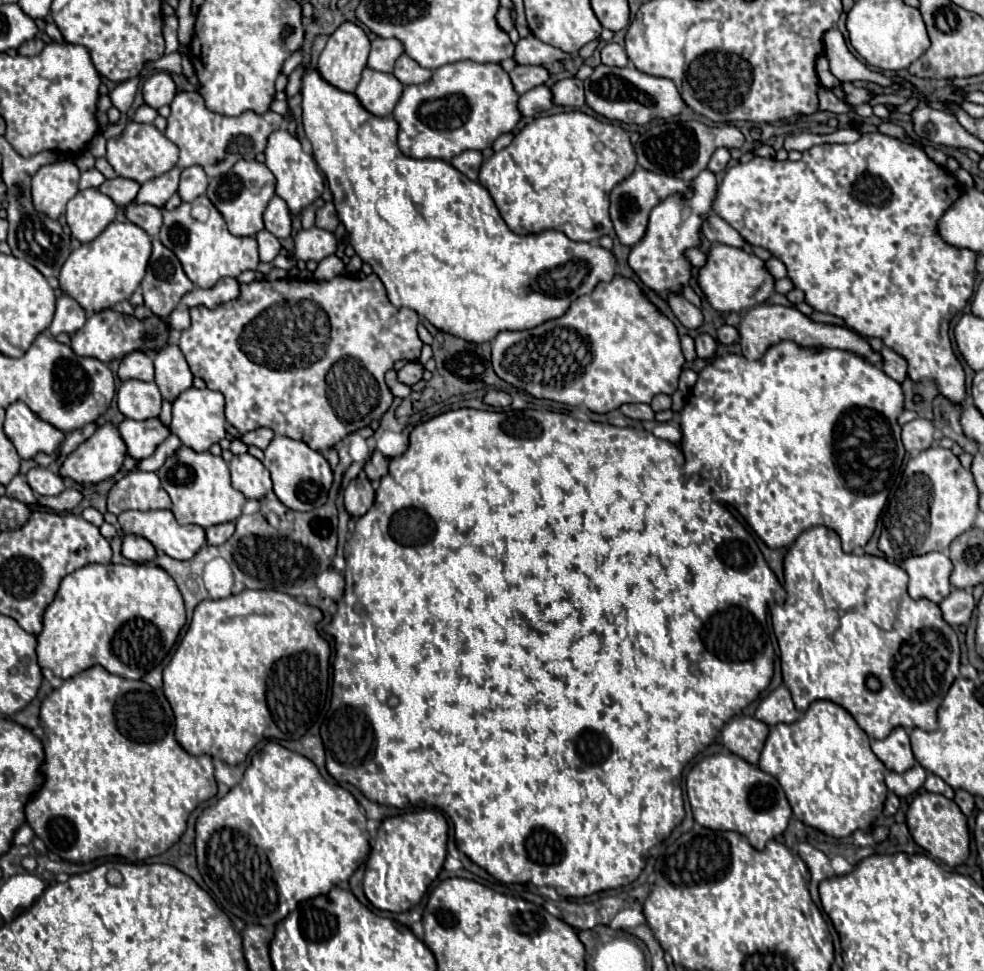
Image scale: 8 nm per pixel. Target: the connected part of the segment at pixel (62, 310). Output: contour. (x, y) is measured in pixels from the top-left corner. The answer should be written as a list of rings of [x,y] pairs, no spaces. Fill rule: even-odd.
[[[62,295],[56,301],[56,315],[54,315],[54,321],[50,323],[48,331],[52,335],[76,333],[84,325],[84,321],[86,321],[86,311],[78,305],[78,301],[74,301],[68,295]]]

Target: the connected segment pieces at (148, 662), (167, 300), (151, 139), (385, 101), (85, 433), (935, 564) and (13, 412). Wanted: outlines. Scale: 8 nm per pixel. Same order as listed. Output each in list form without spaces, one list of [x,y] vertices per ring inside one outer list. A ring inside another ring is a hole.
[[[154,563],[84,565],[64,577],[54,601],[44,613],[44,629],[38,635],[36,647],[38,665],[50,669],[60,679],[74,677],[92,665],[102,665],[106,671],[126,679],[142,679],[170,653],[184,623],[182,595],[174,585],[174,579],[162,567]]]
[[[158,239],[152,241],[152,257],[142,281],[144,305],[162,317],[180,303],[182,295],[192,291],[192,281],[186,277],[178,257]]]
[[[128,121],[128,125],[118,137],[108,139],[106,147],[108,147],[106,159],[114,167],[114,171],[120,177],[134,179],[138,183],[146,183],[148,179],[164,175],[178,161],[178,147],[162,131],[158,131],[154,125],[136,123],[136,121]]]
[[[366,67],[356,87],[356,97],[372,115],[384,117],[394,111],[402,89],[404,85],[392,73],[382,73]]]
[[[90,423],[90,425],[86,425],[86,427],[82,427],[82,429],[76,429],[76,431],[72,431],[72,433],[68,433],[66,435],[66,439],[64,439],[64,443],[62,443],[62,447],[60,447],[60,451],[58,451],[58,459],[56,459],[56,467],[60,467],[62,465],[62,461],[82,443],[82,441],[86,441],[92,433],[96,431],[96,425],[94,423]]]
[[[934,551],[918,557],[908,557],[902,563],[904,571],[910,577],[908,595],[912,599],[926,597],[934,603],[940,603],[952,589],[948,577],[952,571],[952,563],[946,553]]]
[[[22,401],[6,407],[4,433],[22,459],[32,459],[36,453],[54,455],[64,439],[64,433],[60,429],[56,429],[48,421],[42,421]]]

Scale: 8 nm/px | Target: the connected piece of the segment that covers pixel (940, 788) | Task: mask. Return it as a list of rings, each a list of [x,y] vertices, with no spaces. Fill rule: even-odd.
[[[928,773],[924,787],[926,787],[928,791],[932,791],[932,793],[940,793],[940,795],[944,795],[944,797],[948,797],[948,799],[952,799],[952,797],[954,797],[954,789],[952,789],[950,785],[946,785],[938,775]]]

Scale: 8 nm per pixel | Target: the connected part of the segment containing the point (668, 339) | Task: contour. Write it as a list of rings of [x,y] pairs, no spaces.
[[[616,275],[610,283],[598,283],[596,289],[588,295],[582,295],[578,297],[570,309],[558,317],[558,319],[550,319],[534,329],[528,329],[528,331],[502,331],[496,335],[494,339],[494,345],[492,345],[492,367],[496,371],[496,375],[500,379],[504,379],[506,383],[518,387],[518,389],[524,389],[526,393],[530,393],[532,397],[536,399],[550,399],[550,401],[556,401],[556,403],[564,403],[564,405],[572,405],[572,407],[586,407],[590,409],[592,413],[610,413],[610,411],[616,411],[618,407],[626,405],[626,403],[650,403],[654,395],[658,393],[666,393],[666,395],[672,395],[676,389],[678,389],[678,377],[682,373],[682,367],[686,363],[682,351],[680,351],[680,339],[678,339],[678,331],[676,331],[676,325],[658,311],[658,307],[646,297],[646,293],[638,287],[636,281],[628,279],[628,277],[622,277],[622,275]]]

